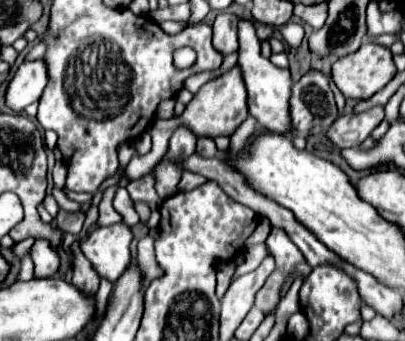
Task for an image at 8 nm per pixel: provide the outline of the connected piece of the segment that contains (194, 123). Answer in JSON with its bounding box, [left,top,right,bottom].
[150,65,248,137]

